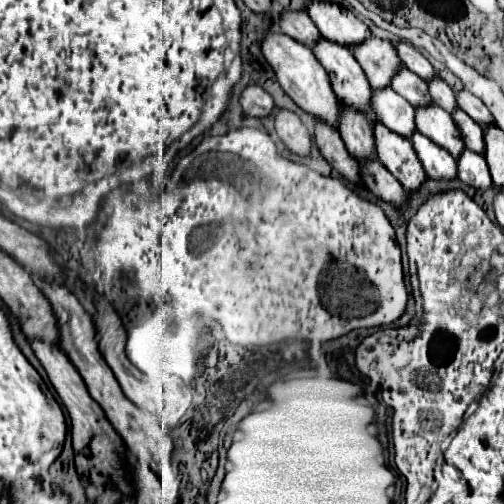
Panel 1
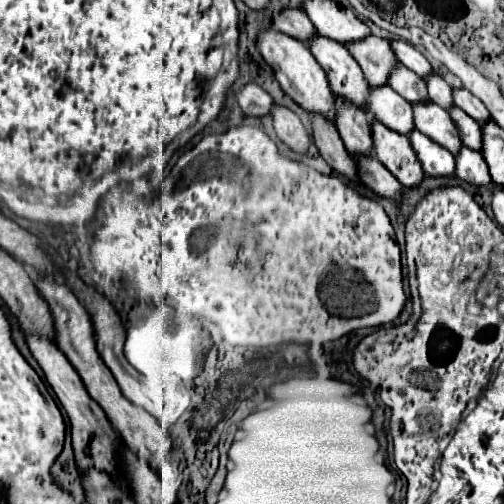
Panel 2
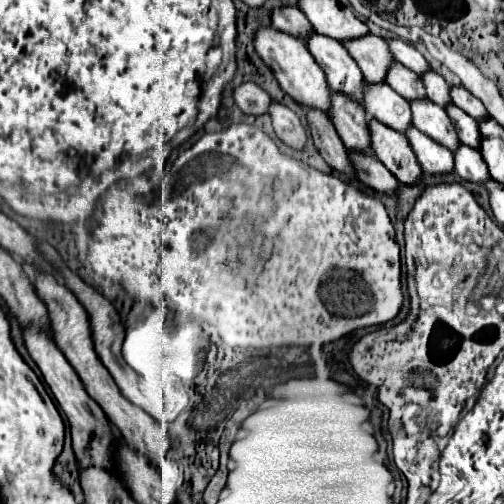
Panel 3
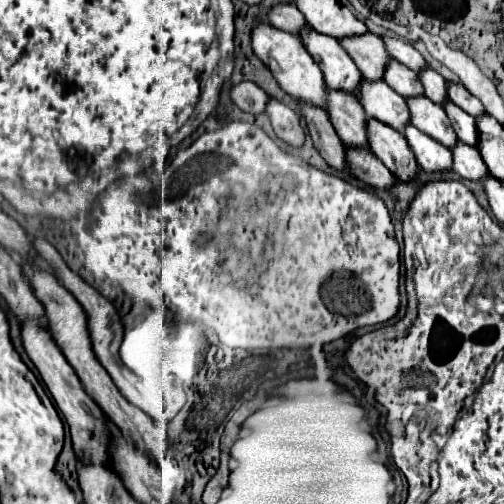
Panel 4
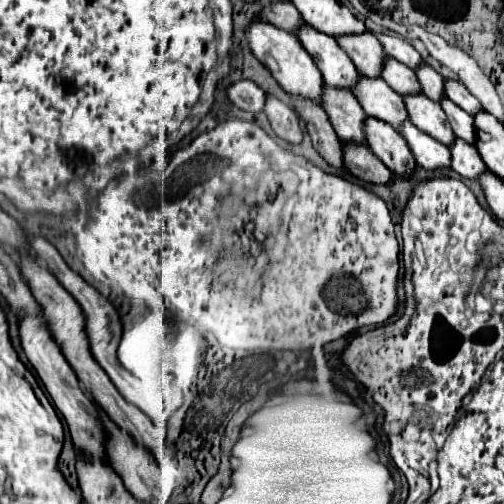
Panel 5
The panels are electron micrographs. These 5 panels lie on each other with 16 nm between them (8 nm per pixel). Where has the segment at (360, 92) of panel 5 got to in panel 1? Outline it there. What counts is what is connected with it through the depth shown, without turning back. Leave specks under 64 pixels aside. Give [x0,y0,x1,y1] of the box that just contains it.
[372,88,416,138]

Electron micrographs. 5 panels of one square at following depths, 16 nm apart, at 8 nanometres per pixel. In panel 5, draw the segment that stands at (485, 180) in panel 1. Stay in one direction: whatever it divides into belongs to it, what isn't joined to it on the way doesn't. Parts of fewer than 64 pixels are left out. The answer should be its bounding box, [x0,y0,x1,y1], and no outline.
[450,138,486,180]

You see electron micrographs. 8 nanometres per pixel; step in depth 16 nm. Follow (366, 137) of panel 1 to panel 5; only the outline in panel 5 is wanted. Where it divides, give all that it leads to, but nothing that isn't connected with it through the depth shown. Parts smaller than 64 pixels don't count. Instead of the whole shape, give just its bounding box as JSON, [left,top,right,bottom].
[324,86,366,144]

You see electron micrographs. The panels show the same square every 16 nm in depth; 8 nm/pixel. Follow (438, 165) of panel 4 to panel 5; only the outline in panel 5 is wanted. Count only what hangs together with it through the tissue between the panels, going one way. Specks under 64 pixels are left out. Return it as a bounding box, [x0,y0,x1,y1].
[402,120,452,170]

